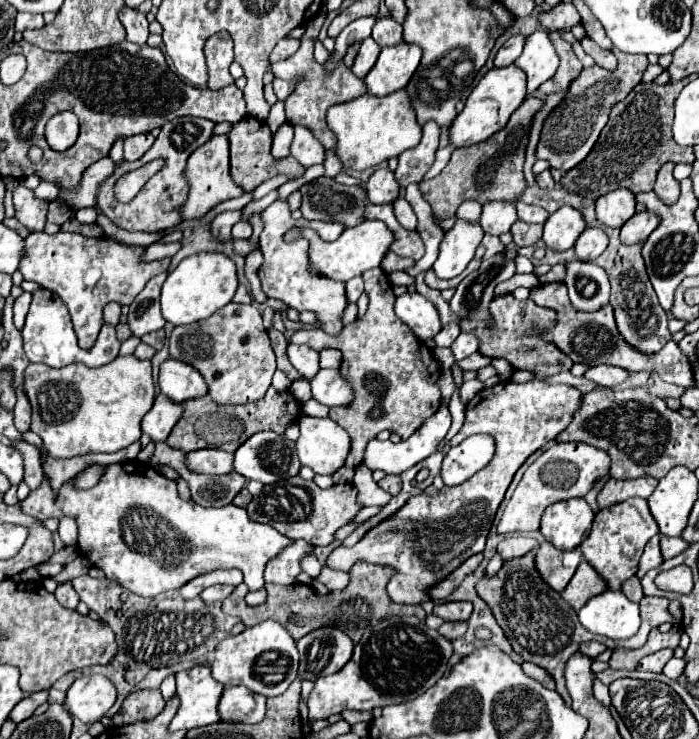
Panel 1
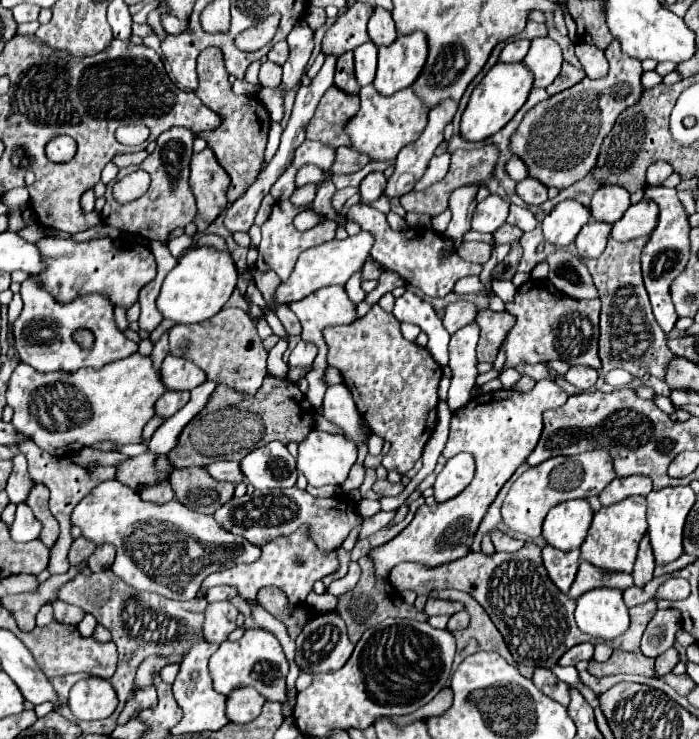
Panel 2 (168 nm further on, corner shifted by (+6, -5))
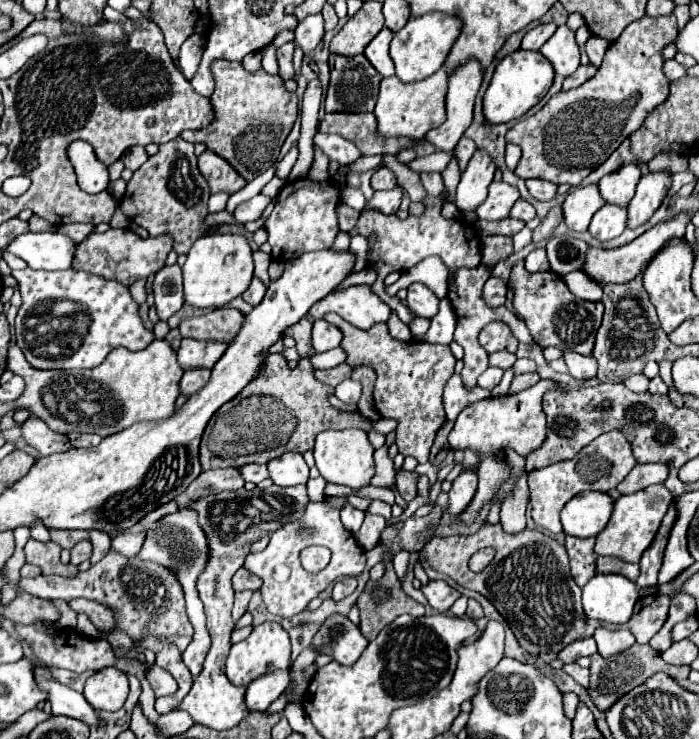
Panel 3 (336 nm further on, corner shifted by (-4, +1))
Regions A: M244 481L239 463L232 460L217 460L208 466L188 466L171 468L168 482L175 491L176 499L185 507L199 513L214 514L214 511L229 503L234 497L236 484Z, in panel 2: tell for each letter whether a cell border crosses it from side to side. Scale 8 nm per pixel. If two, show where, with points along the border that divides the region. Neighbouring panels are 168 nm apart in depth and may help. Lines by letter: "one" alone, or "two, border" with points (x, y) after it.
A: two, border (204, 467), (215, 479), (229, 481), (235, 485)

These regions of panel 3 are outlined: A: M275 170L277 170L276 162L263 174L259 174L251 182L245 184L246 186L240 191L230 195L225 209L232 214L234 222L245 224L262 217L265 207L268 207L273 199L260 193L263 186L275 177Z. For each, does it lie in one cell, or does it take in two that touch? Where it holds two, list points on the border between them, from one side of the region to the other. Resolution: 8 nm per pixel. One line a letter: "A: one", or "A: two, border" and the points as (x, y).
A: two, border (259, 194), (242, 201), (234, 209), (232, 215)

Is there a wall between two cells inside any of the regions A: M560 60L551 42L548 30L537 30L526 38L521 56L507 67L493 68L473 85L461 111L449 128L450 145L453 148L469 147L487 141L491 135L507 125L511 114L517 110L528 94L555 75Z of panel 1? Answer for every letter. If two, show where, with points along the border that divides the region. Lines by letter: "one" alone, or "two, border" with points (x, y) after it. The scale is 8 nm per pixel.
A: two, border (514, 64), (524, 72), (527, 94)

